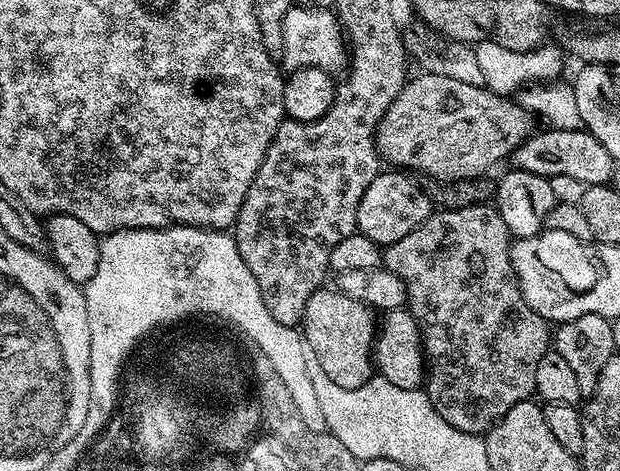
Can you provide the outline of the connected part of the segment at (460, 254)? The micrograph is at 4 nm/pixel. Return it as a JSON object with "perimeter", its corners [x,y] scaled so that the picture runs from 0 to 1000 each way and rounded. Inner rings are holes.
{"perimeter":[[[794,435],[744,437],[726,450],[724,471],[684,471],[618,531],[619,571],[656,609],[656,656],[673,688],[689,779],[685,828],[692,854],[731,909],[765,926],[800,896],[823,862],[848,851],[861,834],[863,775],[889,735],[887,686],[844,637],[821,558],[821,486],[806,467],[789,471],[797,454]],[[827,718],[834,718],[834,735],[826,735]]]}

